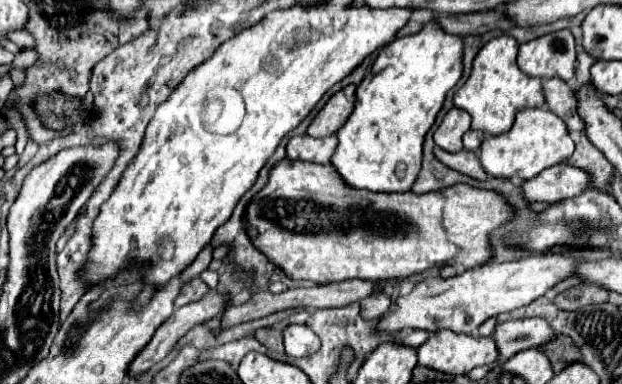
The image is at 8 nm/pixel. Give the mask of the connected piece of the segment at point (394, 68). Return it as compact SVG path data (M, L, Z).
M428 22L418 34L396 38L380 52L372 66L372 74L356 88L356 102L346 124L336 132L338 146L330 160L338 176L350 188L372 192L408 192L422 168L422 144L440 112L446 92L456 86L462 76L462 38L446 34L436 22Z

